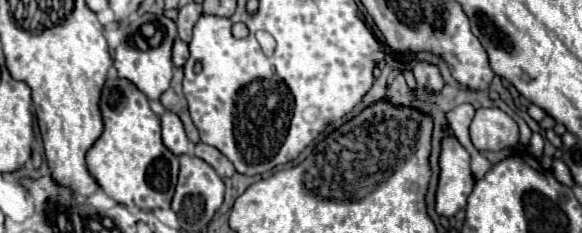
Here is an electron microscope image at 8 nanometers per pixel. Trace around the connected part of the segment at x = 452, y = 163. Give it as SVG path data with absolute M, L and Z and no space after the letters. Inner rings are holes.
M446 134L440 142L440 176L436 188L436 212L454 216L466 206L466 200L474 188L474 176L470 172L470 154L462 144Z

